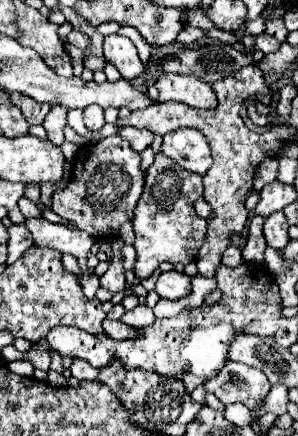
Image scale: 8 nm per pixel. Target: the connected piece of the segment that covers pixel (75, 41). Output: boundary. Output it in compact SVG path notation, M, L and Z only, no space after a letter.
M72 30L72 32L68 34L68 42L70 42L72 46L76 46L76 48L80 48L82 52L86 52L86 50L90 48L90 38L88 38L86 34L82 34L82 32L78 32L78 30Z

